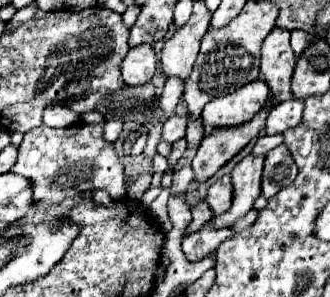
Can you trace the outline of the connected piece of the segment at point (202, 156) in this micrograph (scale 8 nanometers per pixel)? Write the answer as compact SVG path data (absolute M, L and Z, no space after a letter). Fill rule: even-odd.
M262 108L250 124L242 124L236 128L218 128L210 136L204 136L194 160L192 160L192 170L194 170L194 180L196 182L206 182L212 178L228 160L232 160L242 148L248 146L250 140L258 136L258 132L264 128L266 118L270 110Z

